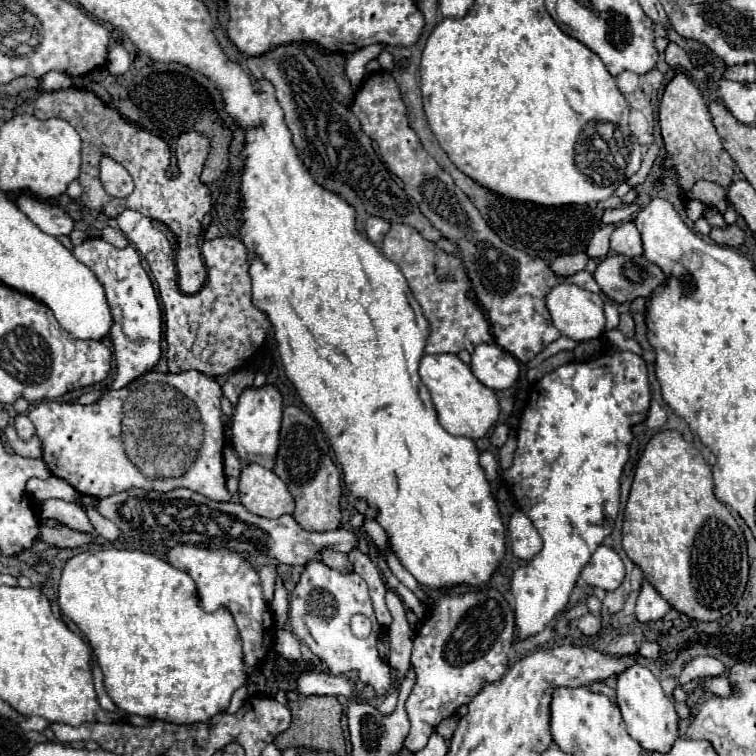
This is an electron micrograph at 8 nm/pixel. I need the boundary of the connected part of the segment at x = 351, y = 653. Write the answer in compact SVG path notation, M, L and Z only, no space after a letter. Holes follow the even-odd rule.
M310 561L302 571L302 577L290 597L290 623L294 635L308 645L308 649L320 657L332 675L344 675L348 671L358 671L360 681L374 687L376 695L384 695L392 687L392 669L386 661L378 657L376 645L386 633L376 621L368 585L356 573L340 573L326 567L322 561ZM356 613L364 613L372 621L372 633L364 639L356 637L350 629L350 619Z

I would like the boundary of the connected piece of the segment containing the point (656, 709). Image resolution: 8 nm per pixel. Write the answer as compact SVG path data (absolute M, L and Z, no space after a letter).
M640 663L628 667L618 675L618 707L622 711L626 729L632 739L636 739L650 753L668 753L676 739L680 737L680 717L674 703L664 695L658 679Z

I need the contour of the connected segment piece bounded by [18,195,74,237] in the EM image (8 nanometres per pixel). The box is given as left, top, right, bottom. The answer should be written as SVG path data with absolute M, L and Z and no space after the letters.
M20 195L18 207L22 213L26 213L30 217L32 223L36 223L44 233L48 233L52 237L70 235L74 229L74 221L60 207L48 205L30 195Z

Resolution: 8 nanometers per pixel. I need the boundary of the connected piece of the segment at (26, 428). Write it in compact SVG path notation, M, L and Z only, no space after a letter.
M16 415L14 417L14 427L20 439L30 439L34 435L34 425L26 415Z

